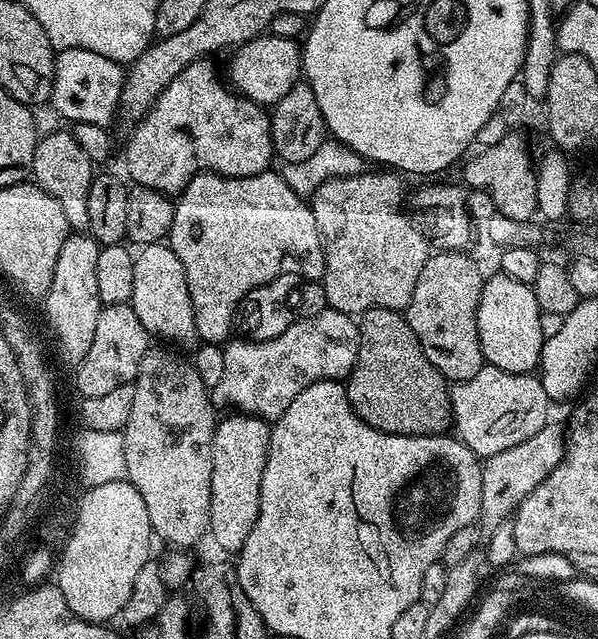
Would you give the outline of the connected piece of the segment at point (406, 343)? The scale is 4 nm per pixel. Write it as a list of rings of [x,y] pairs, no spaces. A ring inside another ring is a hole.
[[[374,306],[364,314],[358,315],[357,321],[359,351],[355,367],[352,368],[345,382],[347,399],[355,409],[355,415],[386,434],[421,436],[444,433],[453,422],[449,383],[441,371],[433,368],[433,364],[429,364],[429,356],[425,356],[421,348],[421,340],[417,340],[413,328],[409,328],[406,317],[398,310]]]

